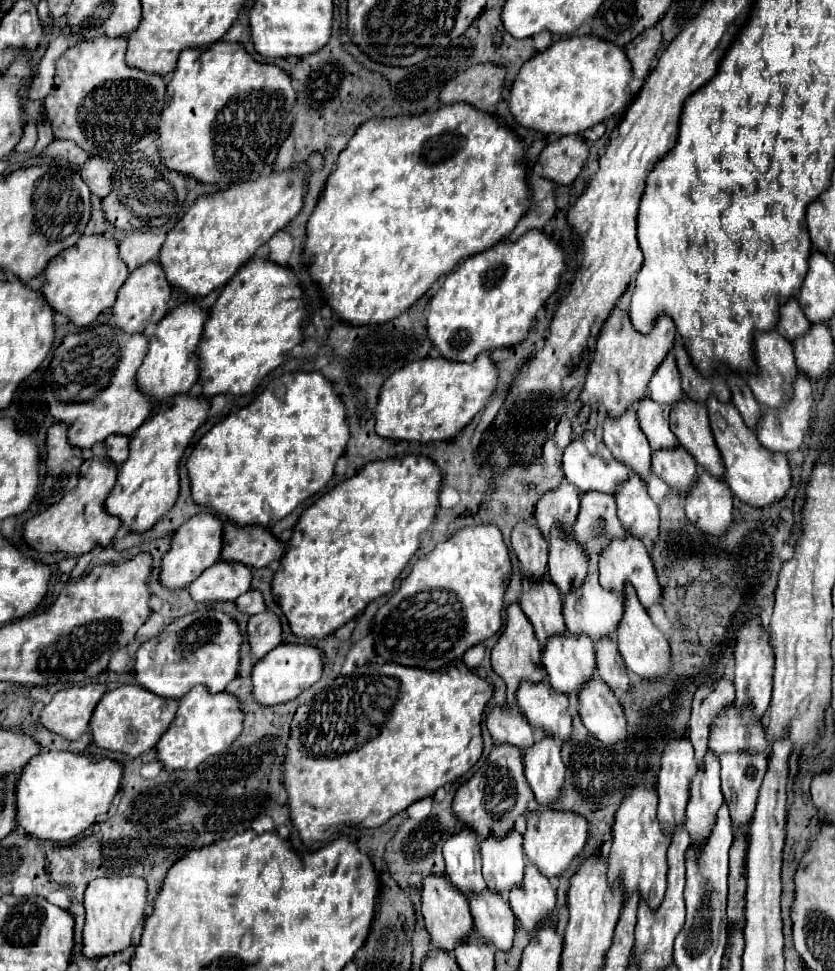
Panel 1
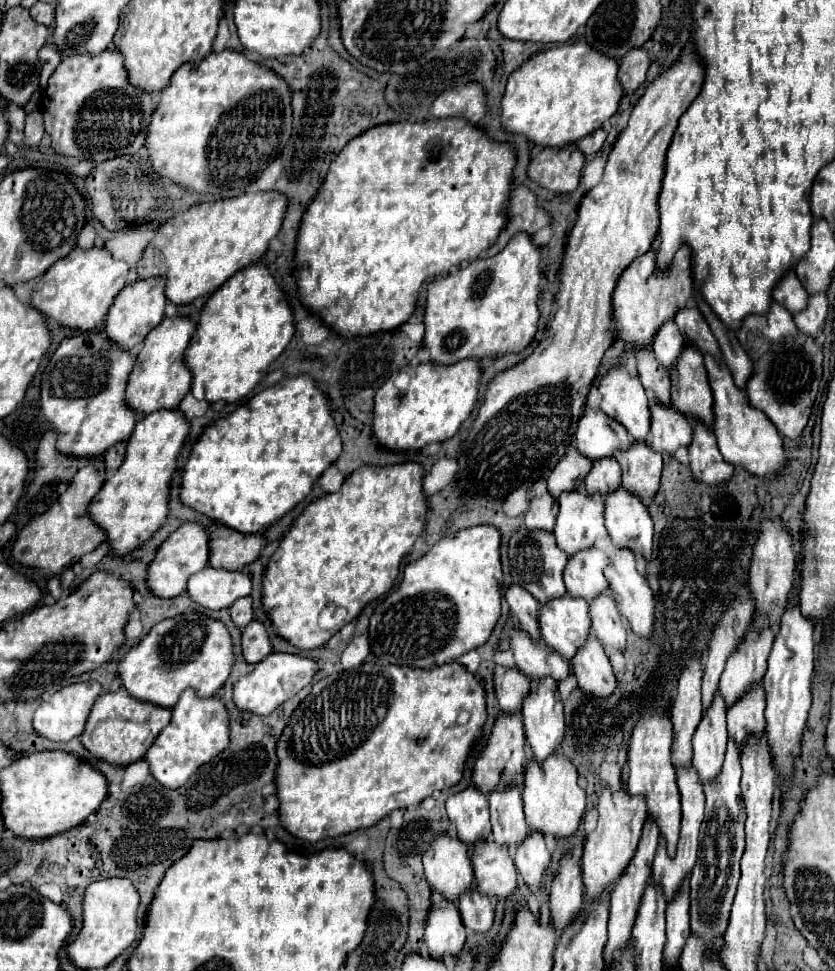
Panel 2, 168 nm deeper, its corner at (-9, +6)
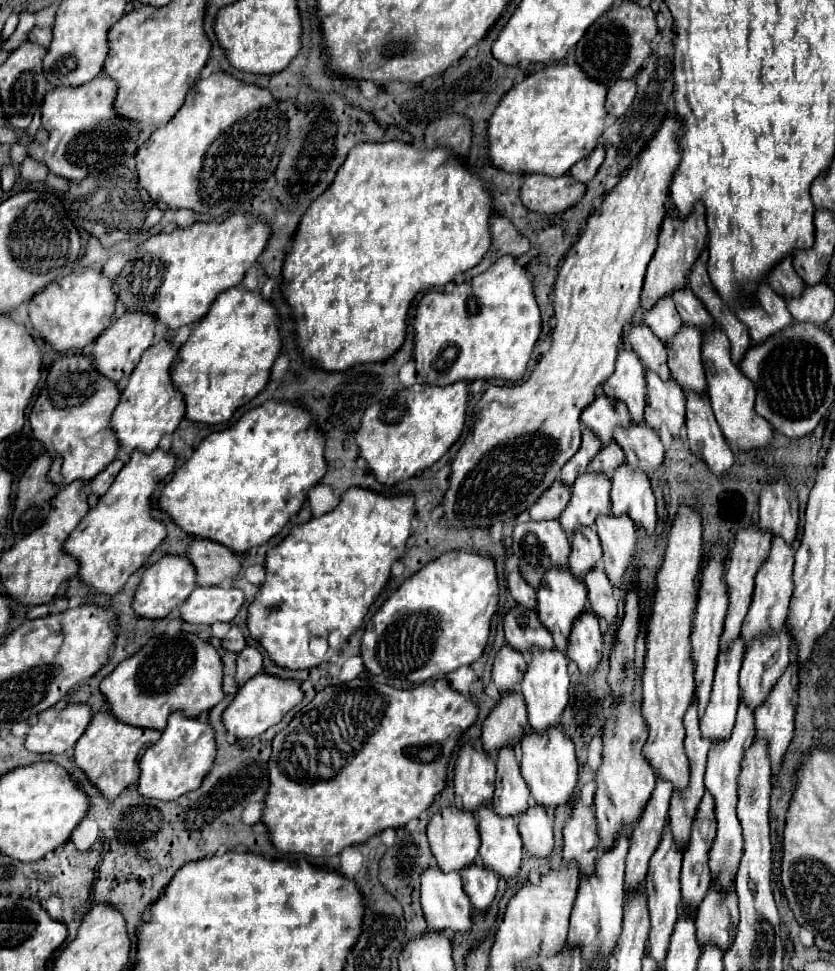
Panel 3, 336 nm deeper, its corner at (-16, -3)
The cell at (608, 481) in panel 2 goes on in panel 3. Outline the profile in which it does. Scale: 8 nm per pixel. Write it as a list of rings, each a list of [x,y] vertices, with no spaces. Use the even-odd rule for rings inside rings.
[[[612,441],[612,445],[608,445],[608,449],[600,449],[598,457],[594,457],[592,465],[588,465],[590,473],[604,473],[604,475],[612,475],[618,467],[622,467],[626,463],[624,451]]]

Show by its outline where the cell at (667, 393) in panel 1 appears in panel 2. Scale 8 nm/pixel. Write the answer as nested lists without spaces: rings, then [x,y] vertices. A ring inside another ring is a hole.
[[[669,320],[669,324],[663,324],[657,330],[657,336],[653,336],[651,346],[653,346],[659,362],[669,370],[673,366],[673,362],[679,358],[683,344],[685,344],[685,338],[681,336],[677,324],[673,320]]]

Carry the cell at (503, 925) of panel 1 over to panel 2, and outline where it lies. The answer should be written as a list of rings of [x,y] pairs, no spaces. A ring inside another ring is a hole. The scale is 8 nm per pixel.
[[[493,840],[473,848],[473,872],[479,892],[495,894],[497,898],[513,894],[517,886],[517,868],[509,848],[497,848]]]

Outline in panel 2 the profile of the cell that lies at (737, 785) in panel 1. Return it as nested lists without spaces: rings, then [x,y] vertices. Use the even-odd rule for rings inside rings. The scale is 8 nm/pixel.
[[[761,684],[757,688],[749,688],[733,708],[727,710],[727,730],[737,742],[737,746],[745,744],[745,736],[759,734],[765,728],[765,692],[761,692]]]

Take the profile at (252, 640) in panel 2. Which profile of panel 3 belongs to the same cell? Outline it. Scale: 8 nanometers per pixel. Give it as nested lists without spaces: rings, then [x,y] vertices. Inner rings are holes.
[[[246,647],[240,655],[238,655],[238,671],[236,671],[236,683],[244,685],[248,679],[252,679],[254,675],[262,673],[264,669],[264,659],[262,653],[256,647]]]

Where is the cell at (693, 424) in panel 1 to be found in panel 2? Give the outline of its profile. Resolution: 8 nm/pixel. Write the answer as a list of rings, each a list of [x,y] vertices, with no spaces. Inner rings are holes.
[[[683,346],[671,372],[671,404],[685,416],[695,416],[699,422],[713,424],[713,392],[709,386],[703,356],[697,348]]]

